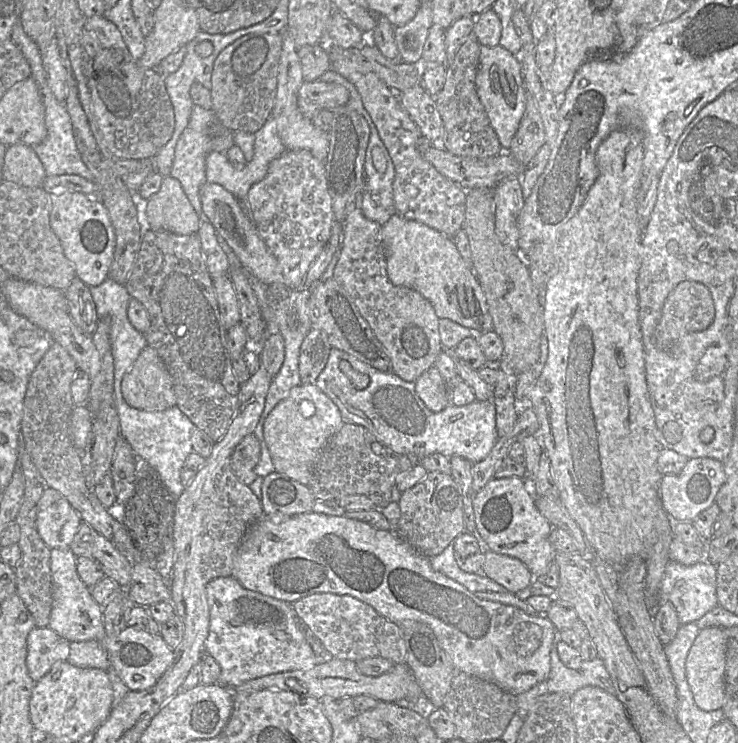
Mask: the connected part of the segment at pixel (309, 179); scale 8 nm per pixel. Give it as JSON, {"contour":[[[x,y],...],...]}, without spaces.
{"contour":[[[286,150],[270,163],[264,179],[250,188],[247,205],[249,217],[280,265],[284,286],[297,291],[328,242],[334,222],[325,164],[308,150]]]}

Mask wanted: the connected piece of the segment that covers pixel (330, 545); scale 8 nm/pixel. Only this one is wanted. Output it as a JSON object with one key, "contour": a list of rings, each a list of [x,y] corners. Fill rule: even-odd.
{"contour":[[[309,512],[286,518],[269,518],[262,516],[250,526],[244,535],[236,552],[232,576],[248,590],[261,593],[287,603],[295,601],[314,593],[334,593],[337,595],[351,595],[373,607],[380,615],[391,622],[400,625],[402,622],[422,622],[427,624],[434,632],[441,648],[445,651],[457,672],[464,672],[483,680],[492,682],[501,689],[518,696],[538,683],[547,679],[550,672],[550,651],[557,639],[557,630],[546,616],[531,616],[515,606],[499,602],[480,599],[460,583],[435,571],[431,566],[430,558],[424,556],[412,547],[406,540],[392,530],[380,530],[365,522],[345,516],[331,516],[322,513]]]}

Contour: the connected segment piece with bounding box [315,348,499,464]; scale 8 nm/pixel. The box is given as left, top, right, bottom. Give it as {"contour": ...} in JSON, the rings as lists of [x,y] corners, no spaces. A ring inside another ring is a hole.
{"contour":[[[336,348],[331,349],[328,362],[315,385],[339,408],[335,401],[338,396],[332,390],[333,386],[338,387],[344,395],[344,401],[350,402],[353,410],[362,410],[364,417],[371,419],[368,431],[382,445],[416,463],[423,457],[439,453],[448,458],[461,456],[475,464],[488,456],[499,439],[493,400],[475,400],[464,406],[449,404],[444,410],[433,412],[417,395],[415,383],[406,382],[393,372],[381,372]],[[343,360],[348,361],[354,370],[369,376],[370,382],[366,388],[358,390],[354,387],[340,369]]]}

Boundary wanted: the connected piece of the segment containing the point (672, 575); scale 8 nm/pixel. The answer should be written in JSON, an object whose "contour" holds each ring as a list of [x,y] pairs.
{"contour":[[[669,561],[655,603],[658,605],[662,601],[669,601],[673,604],[681,625],[697,622],[706,613],[718,606],[717,566],[708,561],[700,561],[689,566],[676,561]]]}

